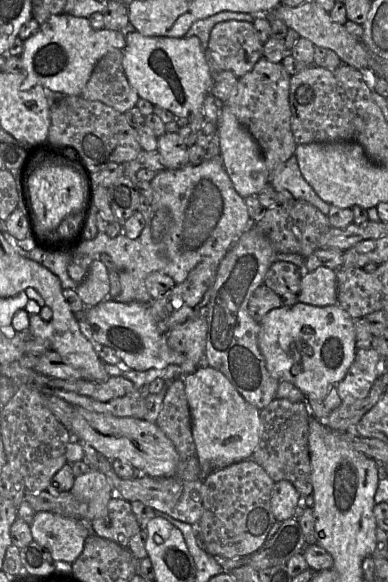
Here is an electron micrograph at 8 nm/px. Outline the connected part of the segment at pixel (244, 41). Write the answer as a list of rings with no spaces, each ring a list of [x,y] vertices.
[[[229,20],[219,22],[213,27],[208,48],[221,70],[231,71],[239,78],[251,71],[263,57],[263,44],[252,23]]]

